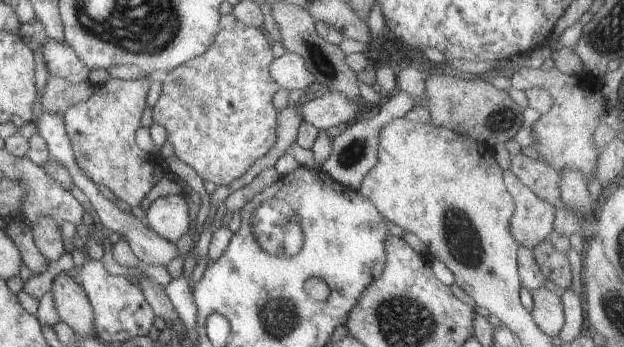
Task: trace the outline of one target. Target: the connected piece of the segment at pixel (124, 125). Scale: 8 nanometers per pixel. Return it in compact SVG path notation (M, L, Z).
M149 75L133 80L109 79L97 85L84 103L71 106L62 116L79 168L95 184L109 188L115 201L132 207L140 206L141 200L155 186L151 156L135 143L151 82Z

